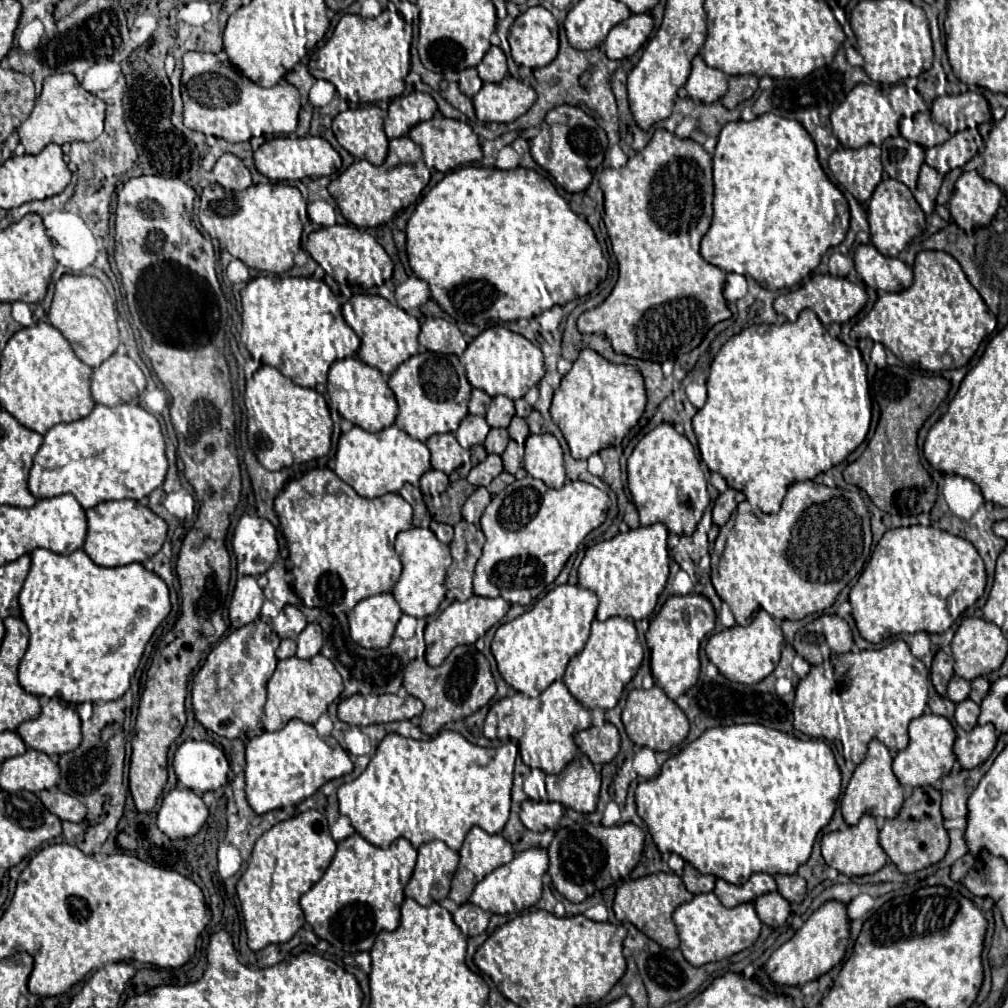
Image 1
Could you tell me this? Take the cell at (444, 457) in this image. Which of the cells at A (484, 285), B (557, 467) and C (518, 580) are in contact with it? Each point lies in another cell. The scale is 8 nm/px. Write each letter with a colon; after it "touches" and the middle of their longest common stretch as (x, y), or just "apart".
A: apart
B: apart
C: apart

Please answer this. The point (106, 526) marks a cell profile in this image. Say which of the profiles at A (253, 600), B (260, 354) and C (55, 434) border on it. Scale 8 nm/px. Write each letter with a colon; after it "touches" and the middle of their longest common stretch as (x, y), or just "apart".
A: apart
B: apart
C: touches (115, 499)

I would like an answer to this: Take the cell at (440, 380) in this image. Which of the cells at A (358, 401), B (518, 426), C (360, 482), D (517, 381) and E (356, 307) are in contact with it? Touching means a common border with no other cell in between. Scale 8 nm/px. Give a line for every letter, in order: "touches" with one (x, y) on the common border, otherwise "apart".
A: touches (395, 398)
B: apart
C: touches (408, 434)
D: touches (465, 373)
E: touches (403, 363)

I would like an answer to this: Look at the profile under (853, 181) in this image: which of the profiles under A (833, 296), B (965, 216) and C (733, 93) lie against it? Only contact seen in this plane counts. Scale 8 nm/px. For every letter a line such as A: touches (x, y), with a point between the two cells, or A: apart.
A: apart
B: apart
C: apart

